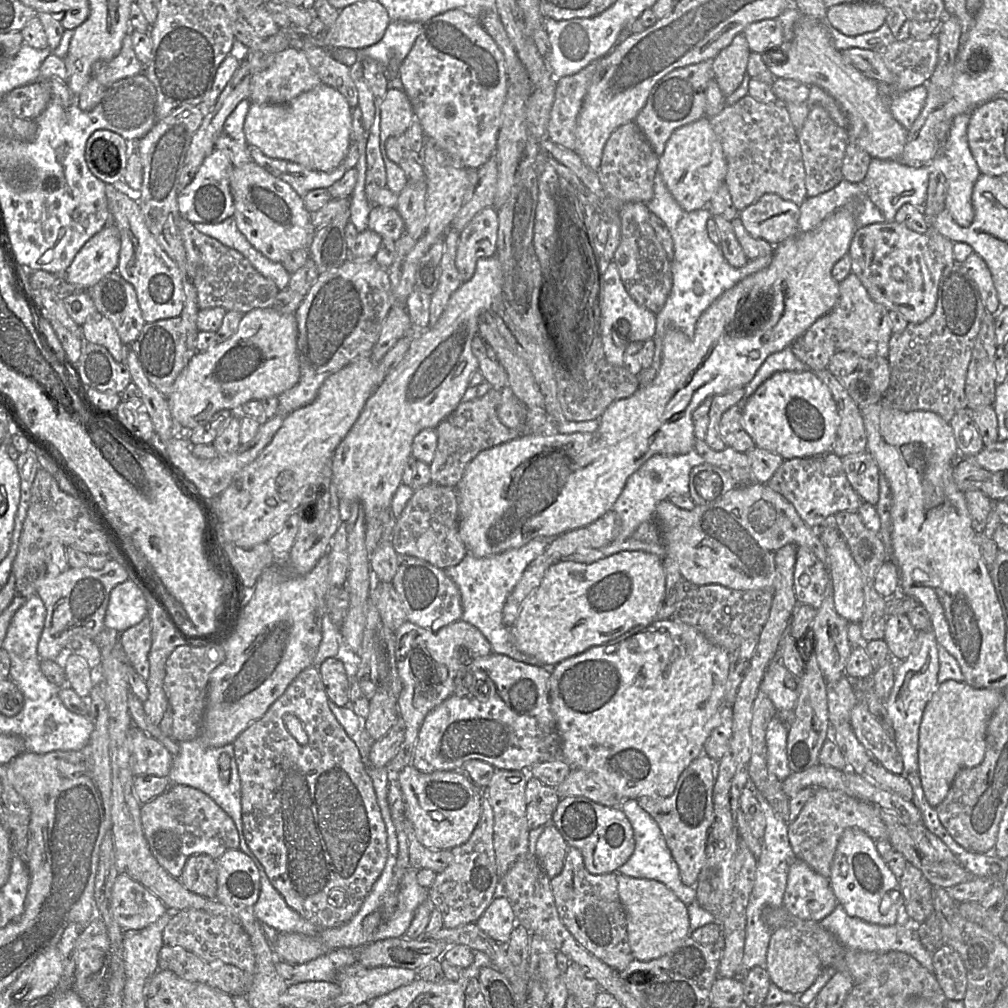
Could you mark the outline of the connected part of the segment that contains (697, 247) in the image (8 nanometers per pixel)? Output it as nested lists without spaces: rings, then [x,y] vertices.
[[[656,171],[654,194],[646,203],[649,210],[660,217],[668,227],[674,244],[674,257],[670,261],[672,289],[662,310],[656,314],[656,331],[652,338],[655,351],[652,364],[638,374],[639,386],[647,386],[656,377],[662,361],[662,340],[668,329],[678,329],[686,336],[693,337],[696,323],[701,314],[726,290],[735,286],[747,276],[758,272],[771,262],[769,254],[754,260],[748,260],[740,268],[731,266],[725,259],[720,246],[714,244],[708,236],[707,221],[712,217],[709,208],[685,211],[666,187],[661,173]]]

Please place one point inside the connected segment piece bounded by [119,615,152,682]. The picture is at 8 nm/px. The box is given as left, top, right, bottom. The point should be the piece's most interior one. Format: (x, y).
(136, 641)

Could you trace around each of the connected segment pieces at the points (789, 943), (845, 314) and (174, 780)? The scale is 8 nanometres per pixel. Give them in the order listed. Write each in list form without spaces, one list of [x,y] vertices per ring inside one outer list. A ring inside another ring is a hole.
[[[786,928],[773,931],[770,939],[766,970],[769,977],[781,990],[794,994],[798,998],[816,981],[823,970],[816,953],[806,946],[797,936]]]
[[[852,272],[839,284],[839,298],[834,308],[825,314],[837,352],[850,351],[861,357],[888,357],[892,327],[889,310],[874,302]]]
[[[198,737],[192,741],[178,742],[179,753],[173,758],[172,767],[168,775],[171,784],[180,784],[198,789],[207,794],[227,815],[231,817],[237,828],[238,834],[243,829],[242,802],[241,802],[241,780],[234,754],[233,744],[222,747],[211,747]],[[222,754],[230,758],[230,778],[224,782],[221,778],[219,759]]]

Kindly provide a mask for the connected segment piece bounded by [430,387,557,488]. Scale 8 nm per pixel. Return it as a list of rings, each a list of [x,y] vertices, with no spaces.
[[[492,387],[484,396],[470,401],[461,401],[457,408],[436,427],[437,448],[430,464],[431,482],[447,487],[456,488],[468,464],[482,450],[514,440],[516,438],[543,434],[557,433],[556,425],[544,408],[528,408],[524,423],[516,428],[508,428],[498,418],[497,407],[501,399],[501,389]]]

